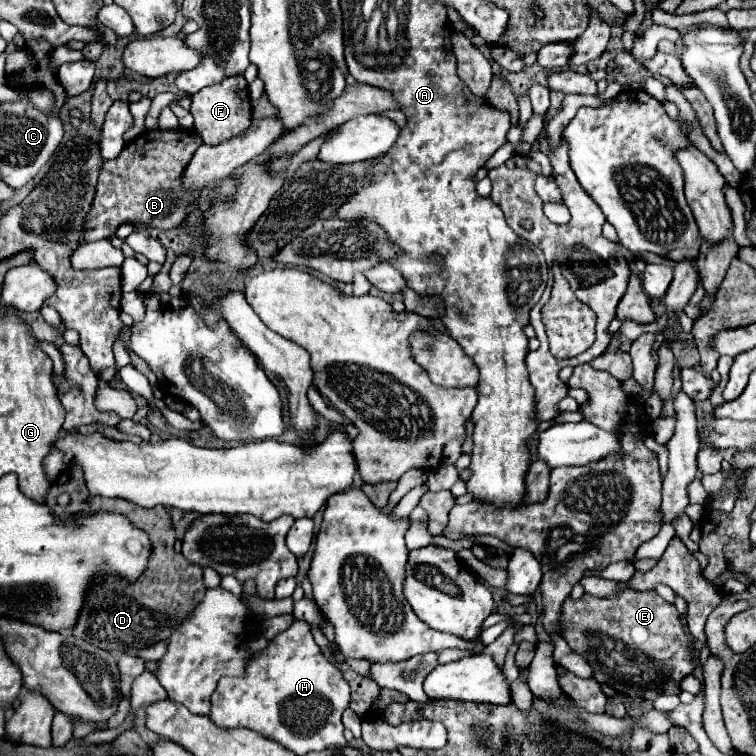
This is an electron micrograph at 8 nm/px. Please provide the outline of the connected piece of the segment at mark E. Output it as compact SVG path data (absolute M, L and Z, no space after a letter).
M625 588L613 598L589 594L583 594L579 600L567 598L557 622L559 634L567 644L575 652L587 656L595 670L593 678L601 684L609 684L613 690L655 700L661 690L679 692L679 680L695 668L677 608L665 602L655 590L635 592Z

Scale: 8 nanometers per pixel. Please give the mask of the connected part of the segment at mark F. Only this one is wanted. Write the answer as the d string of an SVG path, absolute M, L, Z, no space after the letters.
M231 76L219 84L207 86L191 96L191 114L195 118L195 130L205 144L223 144L229 138L245 132L251 124L251 100L247 92L247 82L243 76Z

